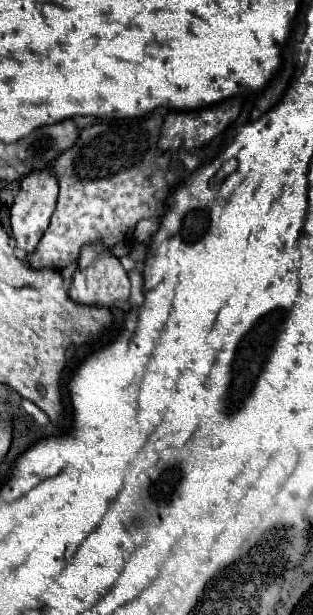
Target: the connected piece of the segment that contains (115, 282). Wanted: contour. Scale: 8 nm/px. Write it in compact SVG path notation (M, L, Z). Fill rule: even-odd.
M83 246L79 256L79 268L73 276L73 286L69 290L69 296L77 304L85 306L105 306L113 308L115 302L129 302L129 276L121 262L109 254L109 250L101 246Z

